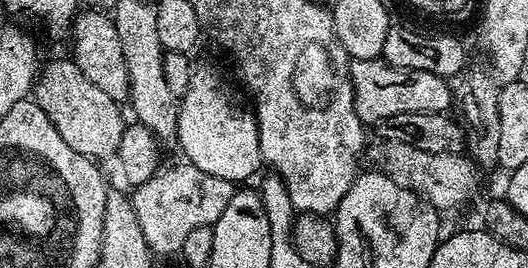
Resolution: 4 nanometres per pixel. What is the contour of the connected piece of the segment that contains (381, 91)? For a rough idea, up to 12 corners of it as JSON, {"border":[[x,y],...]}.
{"border":[[351,60],[356,114],[396,114],[452,108],[451,85],[428,70]]}

